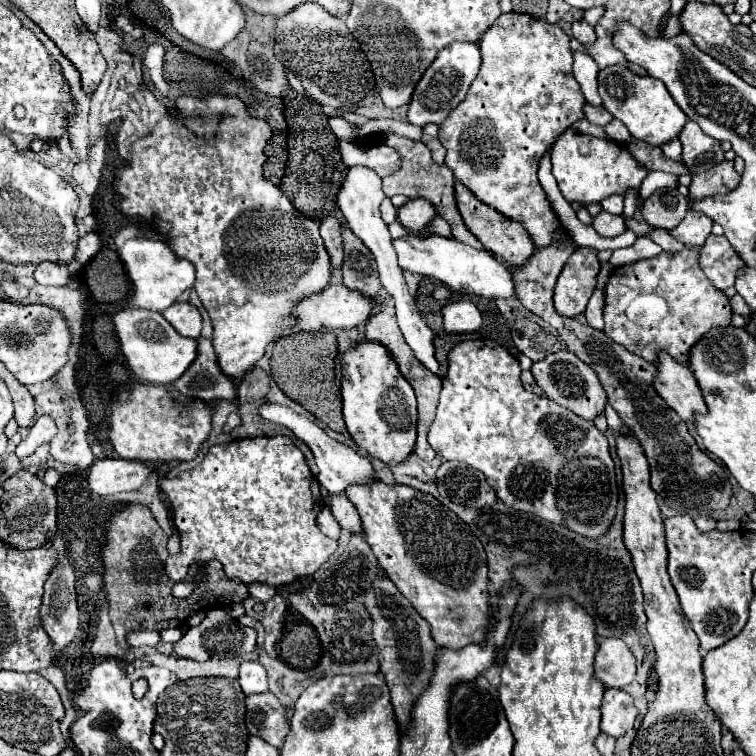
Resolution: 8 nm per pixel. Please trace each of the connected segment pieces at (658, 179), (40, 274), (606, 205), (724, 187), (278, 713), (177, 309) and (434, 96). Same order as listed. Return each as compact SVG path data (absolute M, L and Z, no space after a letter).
M650 172L650 176L642 182L642 194L648 198L654 190L664 188L664 186L678 186L678 178L674 174L666 174L666 172Z
M42 262L42 264L36 268L36 272L34 272L34 280L36 280L38 284L44 284L44 286L64 286L64 284L70 284L68 266Z
M610 196L610 200L602 200L602 208L610 214L622 214L624 200L620 196Z
M724 160L716 164L714 168L702 174L692 176L690 184L690 198L702 198L702 196L712 196L712 194L724 194L734 190L740 184L740 174L734 170L732 162Z
M270 692L246 696L246 726L250 734L268 740L276 748L282 746L282 740L290 730L284 706Z
M176 302L168 306L162 316L166 316L166 320L184 338L198 338L201 335L202 317L198 309L188 302Z
M452 42L446 46L434 60L434 64L422 76L422 82L416 84L412 102L408 106L408 120L414 126L426 126L430 122L442 124L448 114L466 98L472 80L480 70L480 48L476 42Z

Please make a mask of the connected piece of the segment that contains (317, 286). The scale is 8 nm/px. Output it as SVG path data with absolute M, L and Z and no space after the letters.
M212 92L212 94L200 96L200 98L198 96L180 96L176 100L176 112L166 112L148 136L136 140L130 146L130 156L128 156L126 164L118 170L118 182L116 182L116 192L122 196L122 212L128 216L140 216L156 234L160 234L162 238L166 236L164 242L168 244L168 248L172 252L176 252L180 258L190 260L196 266L194 290L212 318L212 328L214 328L212 346L216 352L216 362L218 362L218 368L234 384L238 384L242 380L242 376L250 368L254 368L256 362L264 356L266 346L274 340L274 334L278 330L278 320L286 320L286 316L290 316L290 308L294 304L298 304L298 300L302 300L302 296L314 294L330 282L330 258L328 258L328 252L324 250L322 238L318 234L318 222L300 214L292 206L292 202L284 196L284 192L264 178L264 168L262 168L266 162L264 148L268 146L270 140L272 140L270 124L264 120L252 118L248 114L244 102L232 94Z

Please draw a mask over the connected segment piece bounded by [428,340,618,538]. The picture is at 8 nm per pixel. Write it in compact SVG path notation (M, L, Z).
M466 340L448 354L448 372L442 380L442 394L436 420L428 432L428 442L442 460L466 462L486 476L496 496L510 508L536 514L552 524L562 524L582 536L602 536L614 520L618 506L618 486L614 462L606 436L594 422L576 416L556 402L526 392L520 382L518 360L500 344L488 340Z

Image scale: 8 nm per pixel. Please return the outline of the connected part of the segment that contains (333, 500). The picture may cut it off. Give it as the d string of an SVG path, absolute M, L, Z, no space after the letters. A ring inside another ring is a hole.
M330 496L328 502L326 502L326 508L332 512L334 520L350 530L352 534L360 534L362 532L362 524L360 524L360 516L358 516L358 510L354 508L354 504L348 500L348 498L342 498L342 496Z

